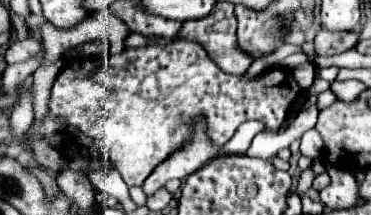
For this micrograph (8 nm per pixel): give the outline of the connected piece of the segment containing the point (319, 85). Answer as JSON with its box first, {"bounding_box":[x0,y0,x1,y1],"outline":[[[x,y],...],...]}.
{"bounding_box":[308,64,330,96],"outline":[[[315,64],[315,77],[314,77],[313,84],[308,89],[308,94],[309,95],[319,96],[321,93],[326,91],[330,87],[330,83],[329,82],[327,82],[325,80],[321,80],[319,78],[319,76],[318,76],[319,69],[320,69],[319,66],[317,66]]]}

